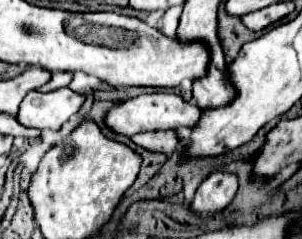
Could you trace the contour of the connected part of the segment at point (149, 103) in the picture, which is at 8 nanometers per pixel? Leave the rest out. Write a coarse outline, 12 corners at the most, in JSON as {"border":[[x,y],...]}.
{"border":[[174,93],[126,99],[106,125],[132,137],[194,127],[200,109]]}

